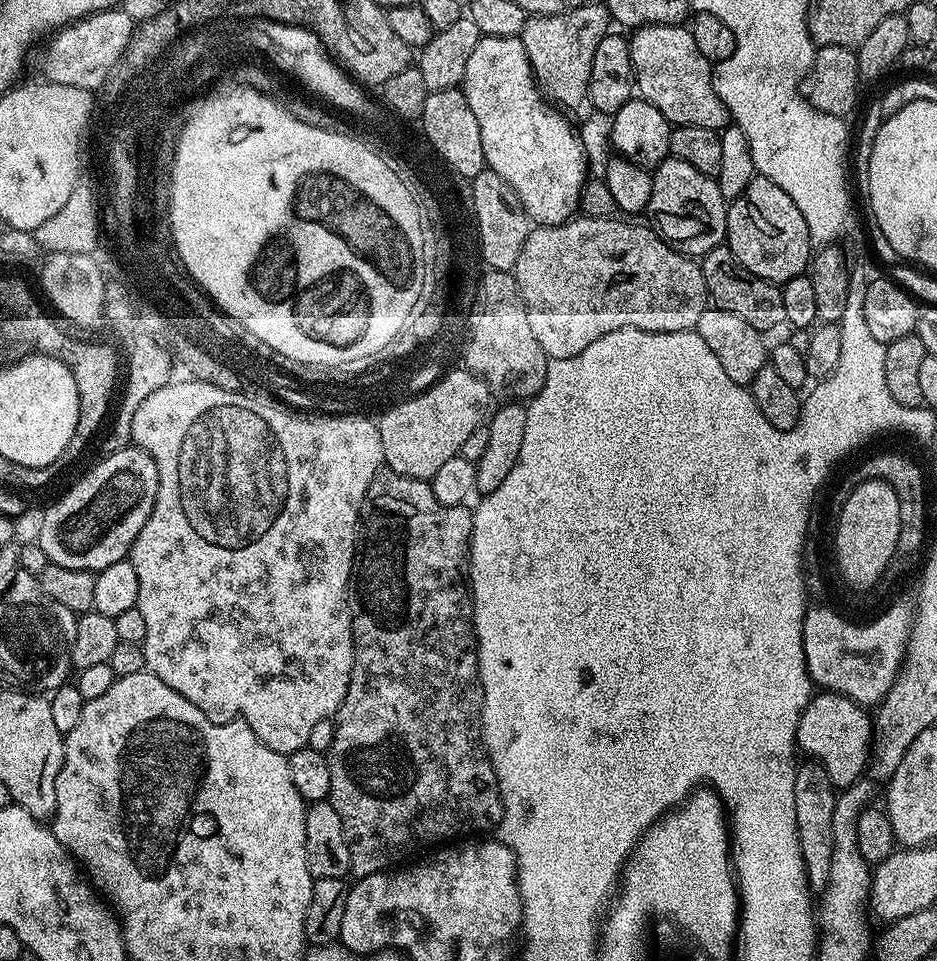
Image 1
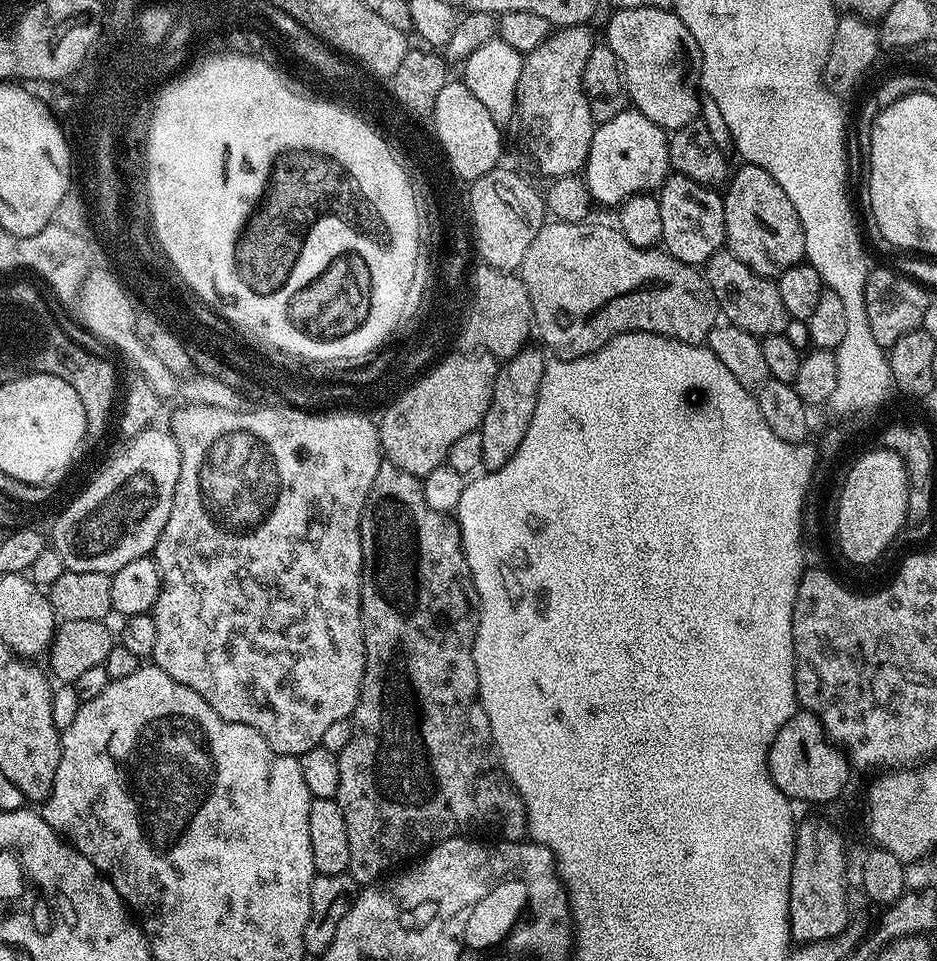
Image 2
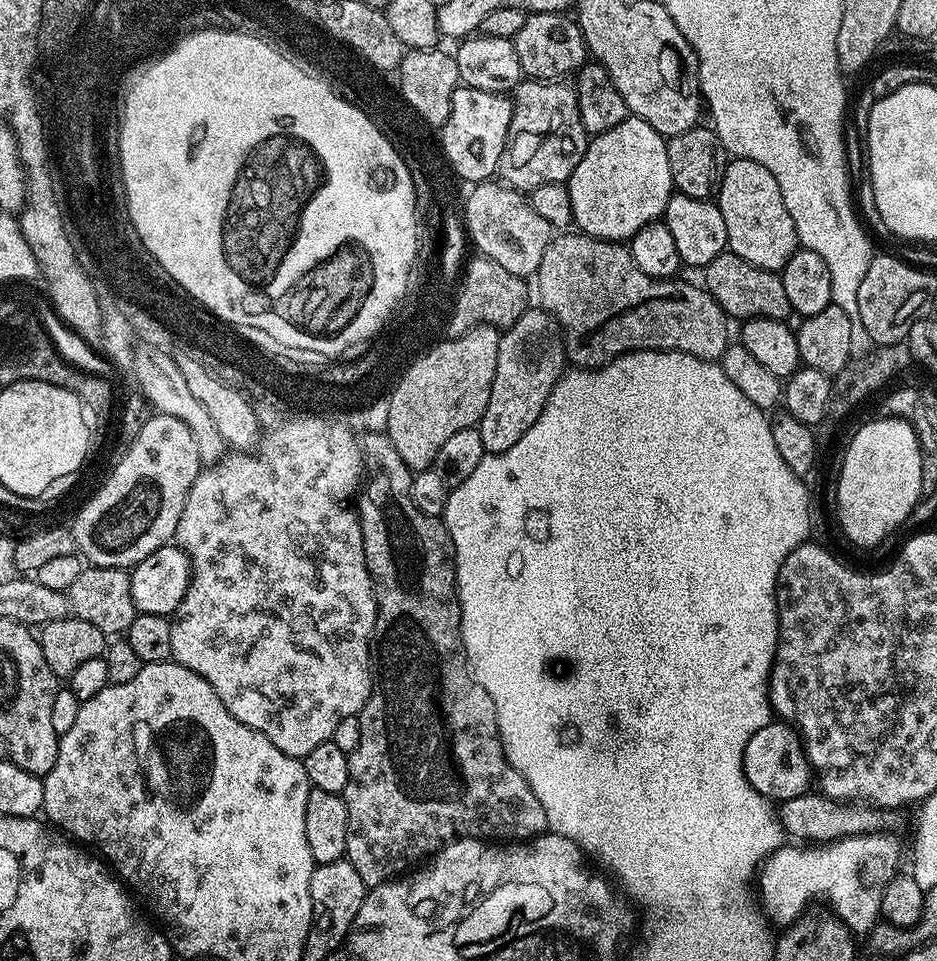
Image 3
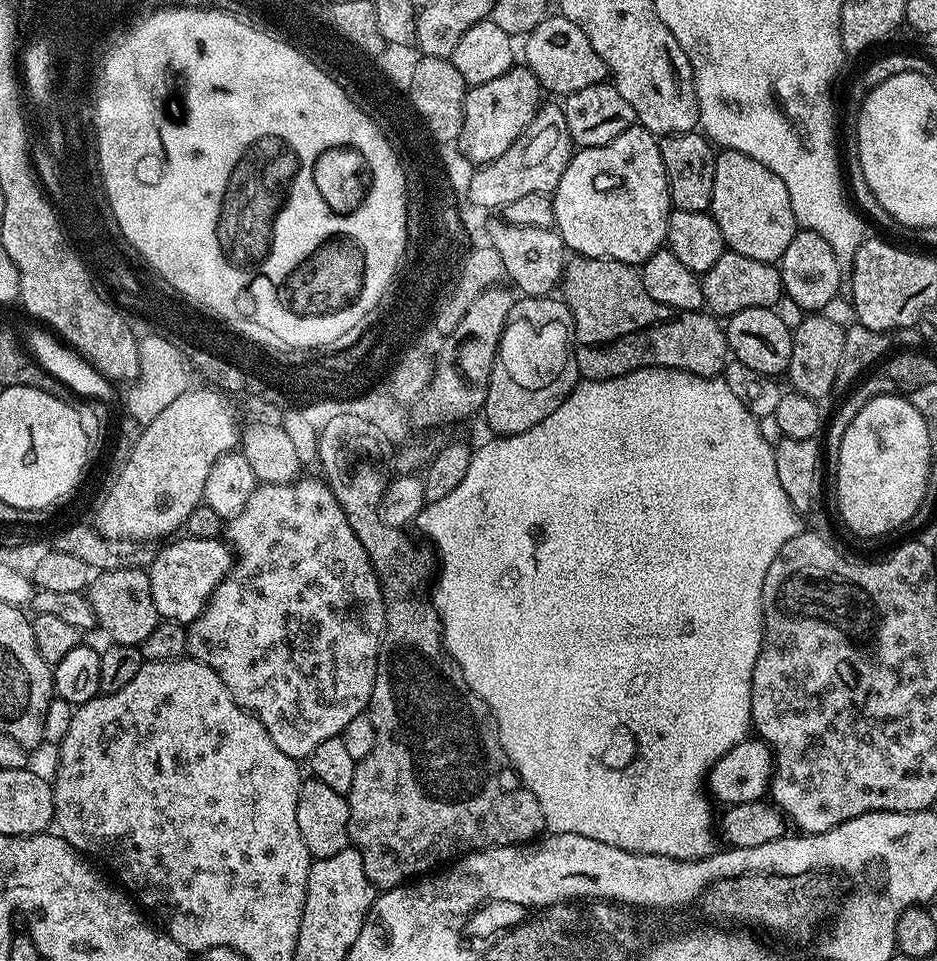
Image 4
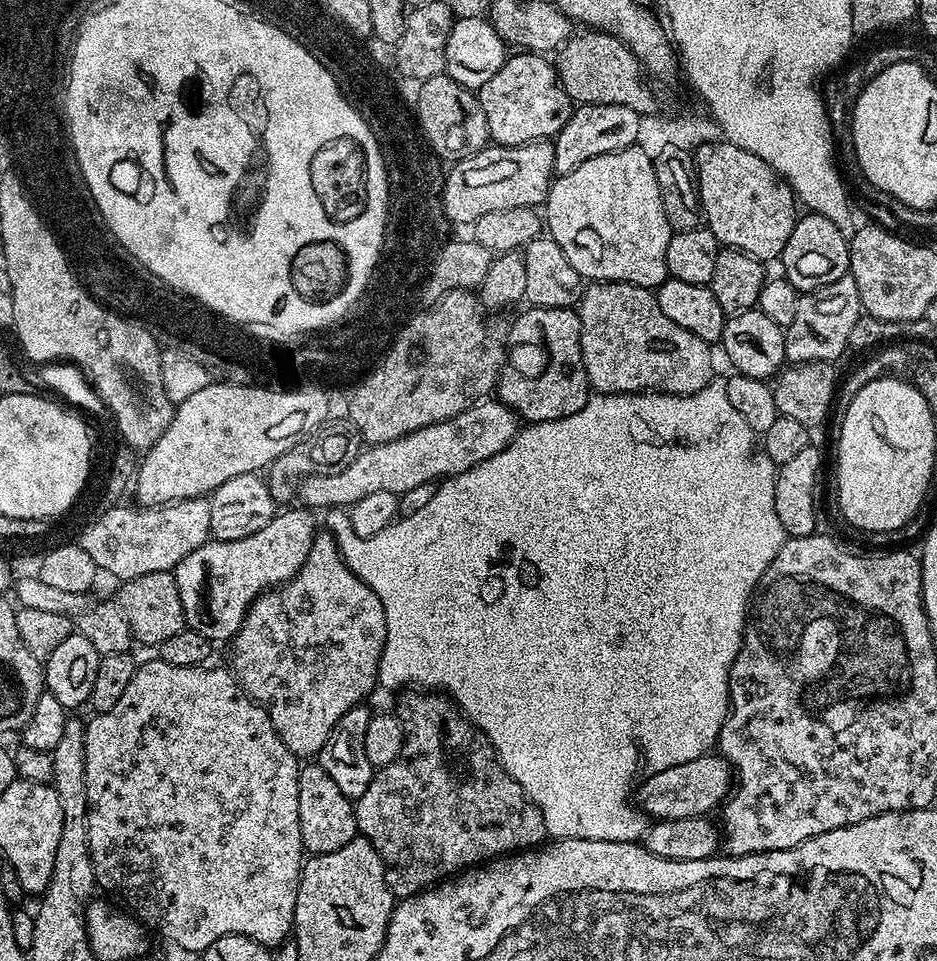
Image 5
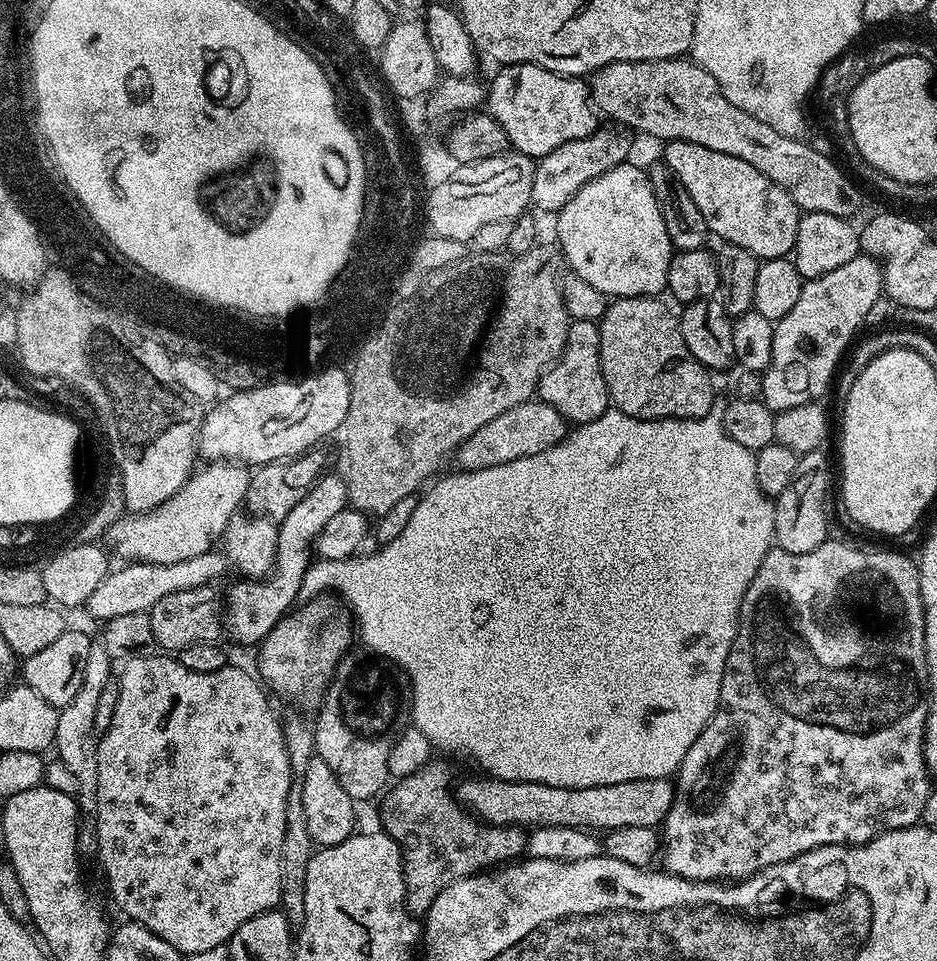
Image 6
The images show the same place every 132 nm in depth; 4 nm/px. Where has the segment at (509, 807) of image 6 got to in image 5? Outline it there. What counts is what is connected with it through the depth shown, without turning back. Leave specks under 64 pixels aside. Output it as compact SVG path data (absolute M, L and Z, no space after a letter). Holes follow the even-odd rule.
M719 754L699 756L690 762L682 762L682 766L670 766L670 770L658 770L658 774L650 774L639 781L634 792L634 803L645 816L653 821L673 820L674 818L690 818L691 816L708 816L719 809L728 799L734 787L734 773L727 760Z

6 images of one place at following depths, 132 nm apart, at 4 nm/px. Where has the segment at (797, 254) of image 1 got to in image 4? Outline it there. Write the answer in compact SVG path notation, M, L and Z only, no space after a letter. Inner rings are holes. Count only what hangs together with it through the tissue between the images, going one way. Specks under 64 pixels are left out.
M729 148L716 152L710 214L718 222L718 230L722 230L724 243L731 251L767 264L780 261L798 231L790 194L786 194L782 178L762 166L762 162L754 162L754 158Z

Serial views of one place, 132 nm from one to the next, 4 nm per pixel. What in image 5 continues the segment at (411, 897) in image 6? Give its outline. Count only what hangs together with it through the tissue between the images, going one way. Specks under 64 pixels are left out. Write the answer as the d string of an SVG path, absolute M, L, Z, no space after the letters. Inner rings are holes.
M412 694L401 695L404 697L401 698L400 709L398 709L400 725L404 727L404 745L402 746L402 750L398 754L398 758L394 758L394 762L390 762L390 766L379 769L379 771L373 775L366 794L362 794L359 800L355 801L354 804L356 810L356 831L359 835L366 837L369 842L372 843L374 850L378 850L378 854L384 863L386 882L390 886L393 897L396 898L417 895L433 887L437 882L443 881L445 878L451 877L461 870L467 870L479 865L481 862L487 862L505 854L515 854L521 850L543 845L548 836L544 812L538 810L538 806L532 803L528 795L525 794L522 785L500 765L500 758L496 754L496 748L490 742L490 738L487 734L476 727L447 695L408 695Z

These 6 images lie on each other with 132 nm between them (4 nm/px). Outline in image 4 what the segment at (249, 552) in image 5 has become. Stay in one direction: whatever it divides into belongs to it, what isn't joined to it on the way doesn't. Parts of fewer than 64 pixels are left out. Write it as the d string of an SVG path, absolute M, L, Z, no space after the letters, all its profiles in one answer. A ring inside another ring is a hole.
M188 536L185 540L175 540L168 542L173 544L163 545L165 548L153 558L152 565L147 565L146 571L154 606L158 610L161 621L187 626L193 624L204 613L204 607L211 600L214 590L233 571L234 553L223 539L220 541L211 540L208 536Z

